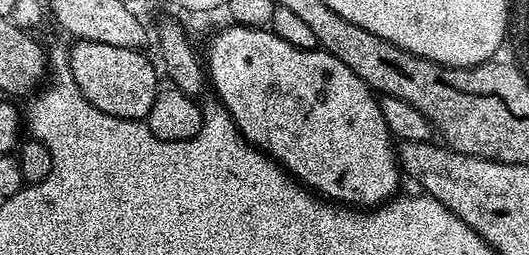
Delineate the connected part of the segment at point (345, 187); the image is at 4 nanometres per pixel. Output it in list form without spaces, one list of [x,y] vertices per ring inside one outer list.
[[[236,24],[226,25],[226,30],[221,30],[209,42],[209,62],[207,58],[207,78],[217,89],[216,97],[219,99],[226,112],[232,116],[237,128],[247,141],[252,142],[258,150],[265,151],[274,162],[280,164],[292,177],[296,178],[302,186],[308,188],[314,195],[326,200],[332,200],[337,204],[381,204],[390,196],[396,195],[397,181],[403,178],[403,171],[397,161],[397,152],[394,139],[391,137],[387,124],[383,120],[383,112],[378,95],[369,89],[369,85],[343,60],[331,56],[327,51],[320,48],[315,50],[304,50],[287,44],[287,40],[279,40],[272,29],[258,28],[256,26],[238,26]]]

